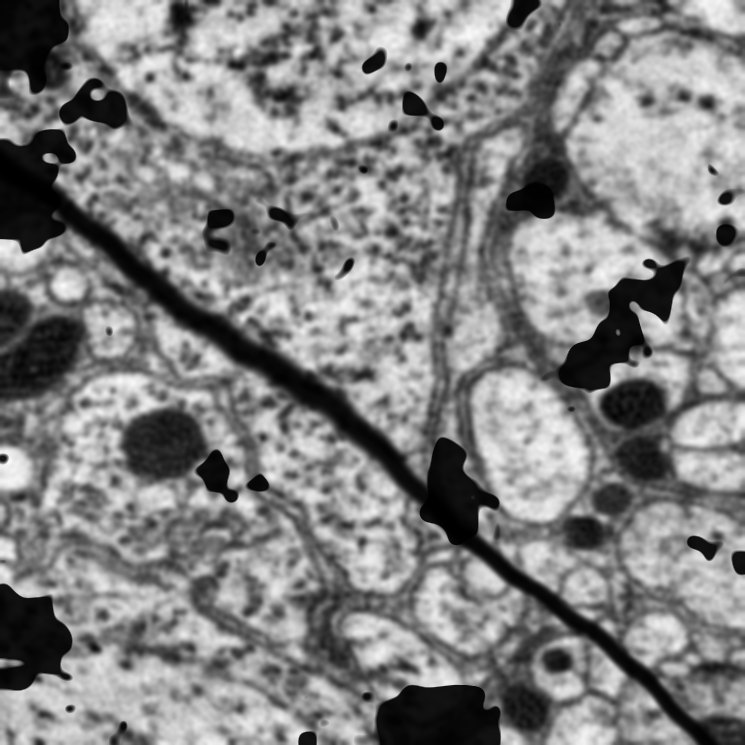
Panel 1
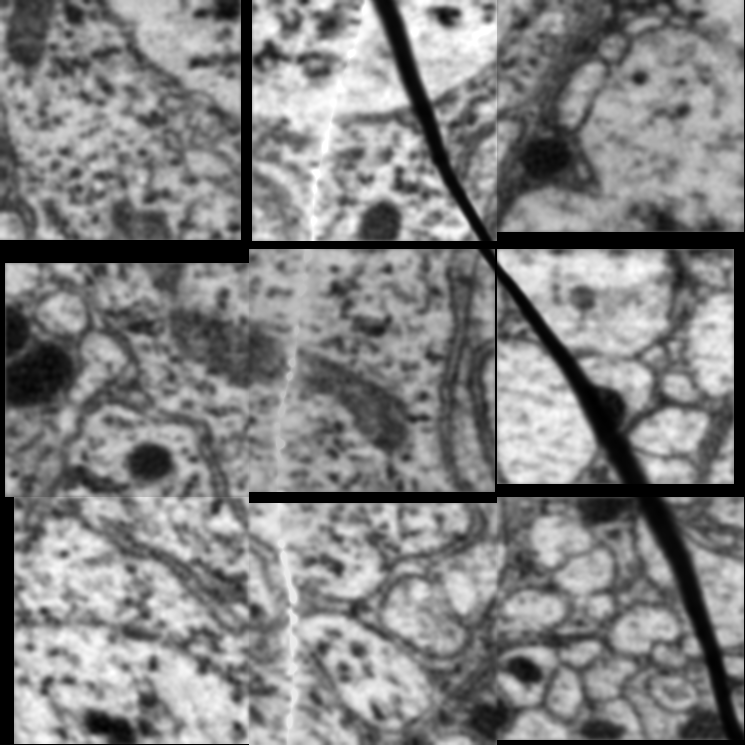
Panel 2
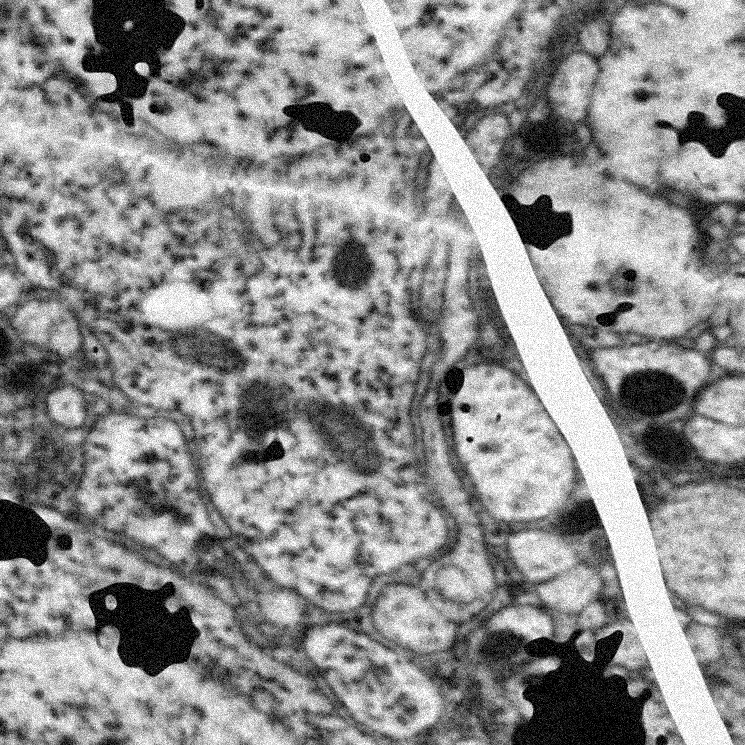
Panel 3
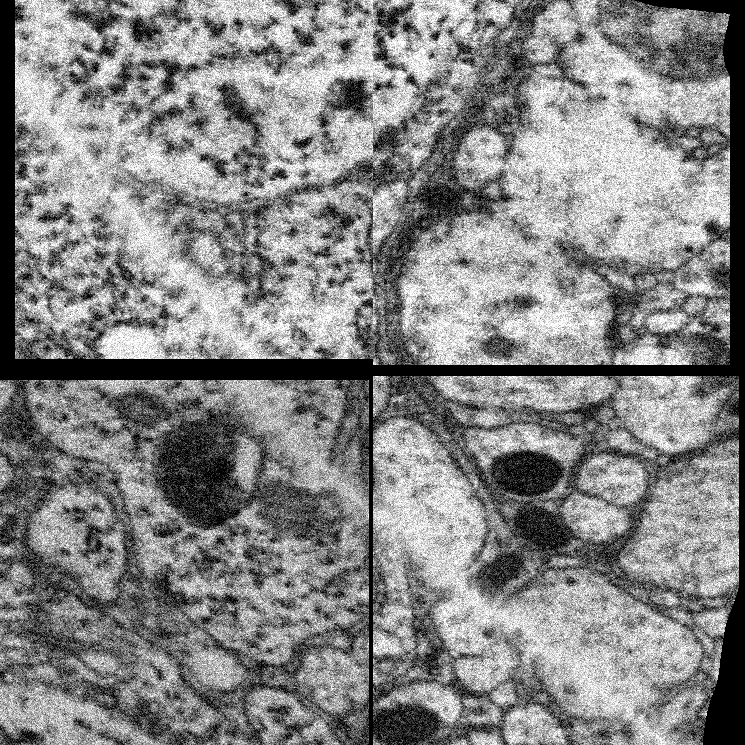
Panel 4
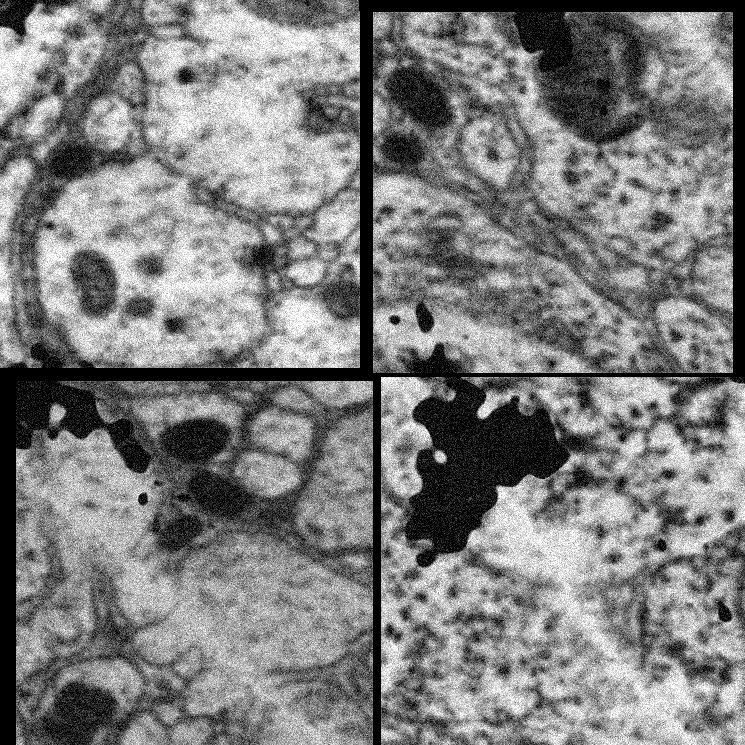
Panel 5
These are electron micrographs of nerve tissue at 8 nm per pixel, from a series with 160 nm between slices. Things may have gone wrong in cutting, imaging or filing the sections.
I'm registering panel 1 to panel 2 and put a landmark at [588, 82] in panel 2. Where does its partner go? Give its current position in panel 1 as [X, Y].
[577, 85]

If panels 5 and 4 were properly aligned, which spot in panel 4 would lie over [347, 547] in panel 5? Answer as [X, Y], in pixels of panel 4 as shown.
[663, 591]

